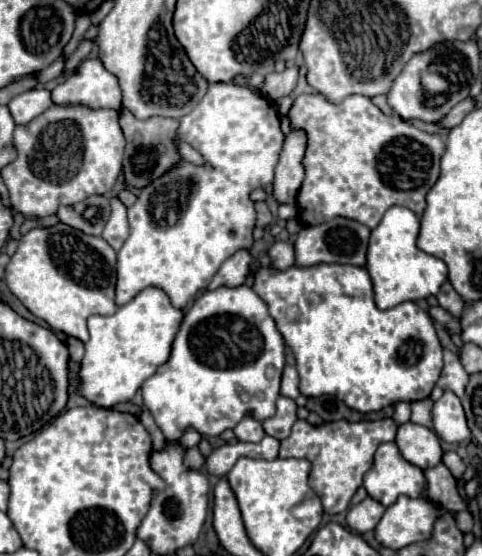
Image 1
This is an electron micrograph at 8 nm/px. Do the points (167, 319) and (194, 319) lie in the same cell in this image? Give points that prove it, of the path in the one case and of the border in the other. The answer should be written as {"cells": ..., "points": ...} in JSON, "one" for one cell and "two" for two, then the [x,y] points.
{"cells":"two","points":[[140,390],[143,382],[152,378],[157,373],[157,370],[169,360],[175,336],[184,320],[185,310]]}

